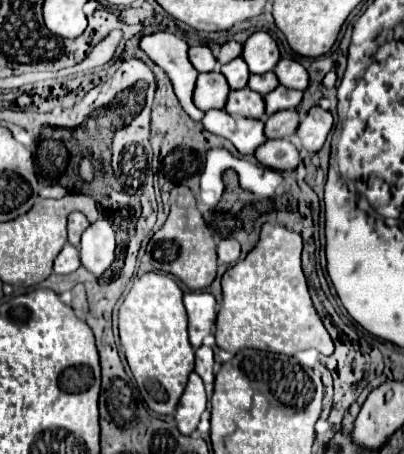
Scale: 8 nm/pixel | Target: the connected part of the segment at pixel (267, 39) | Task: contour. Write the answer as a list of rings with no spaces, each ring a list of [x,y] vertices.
[[[254,32],[242,48],[242,58],[252,74],[264,74],[276,66],[280,60],[280,50],[270,34]]]

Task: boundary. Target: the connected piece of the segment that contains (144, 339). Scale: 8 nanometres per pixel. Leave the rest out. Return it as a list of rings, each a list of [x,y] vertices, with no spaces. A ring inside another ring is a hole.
[[[148,272],[134,280],[134,284],[118,312],[118,332],[120,332],[120,344],[124,350],[124,356],[136,378],[138,390],[144,398],[144,402],[156,414],[172,414],[172,410],[176,410],[178,400],[184,392],[184,386],[188,382],[188,374],[194,370],[194,348],[188,344],[186,326],[188,326],[188,318],[186,318],[184,304],[182,304],[182,290],[170,276],[158,274],[158,272]]]

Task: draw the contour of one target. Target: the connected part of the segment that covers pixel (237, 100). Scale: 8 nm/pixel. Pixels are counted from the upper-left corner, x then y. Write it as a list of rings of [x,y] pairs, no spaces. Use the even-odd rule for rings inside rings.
[[[250,88],[242,90],[232,90],[228,94],[226,102],[226,112],[228,114],[240,114],[246,118],[262,118],[264,114],[264,98]]]

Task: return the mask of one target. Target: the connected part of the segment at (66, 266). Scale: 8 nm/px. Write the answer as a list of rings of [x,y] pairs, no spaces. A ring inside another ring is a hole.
[[[66,244],[60,254],[54,260],[54,272],[56,274],[72,274],[74,270],[80,268],[80,256],[78,256],[78,248],[74,248],[72,244]]]

